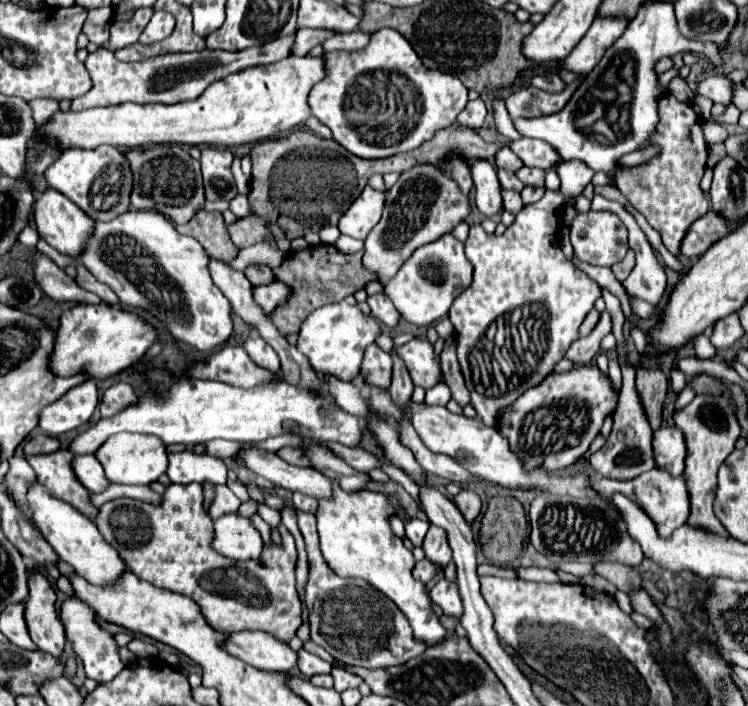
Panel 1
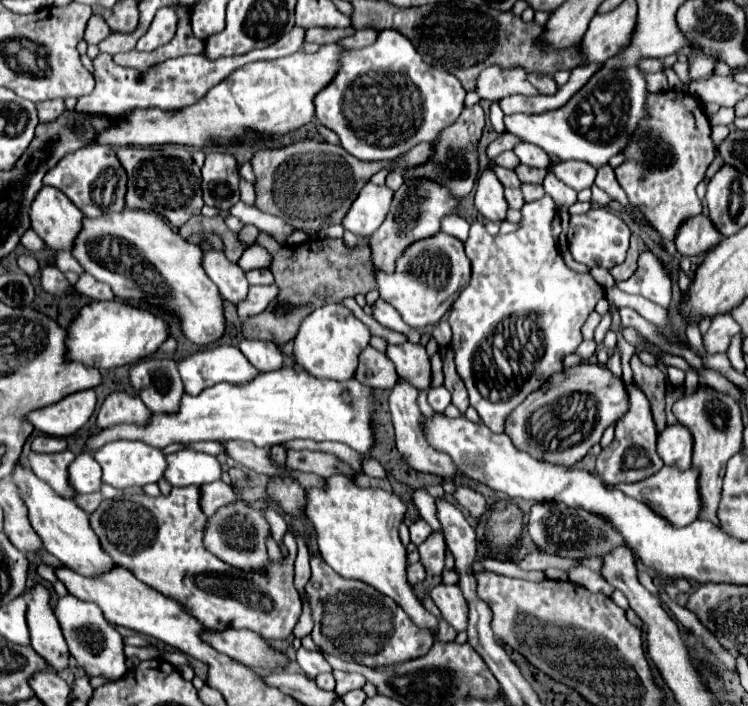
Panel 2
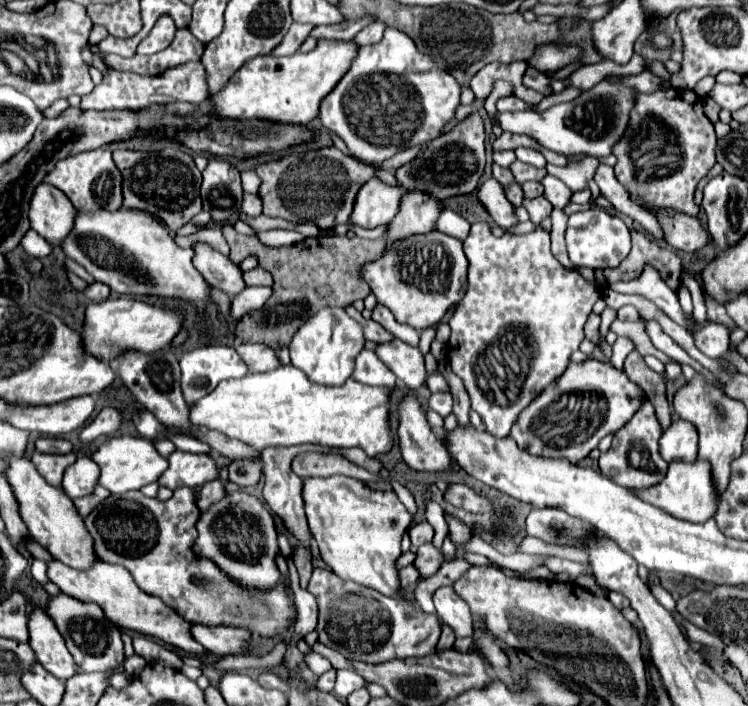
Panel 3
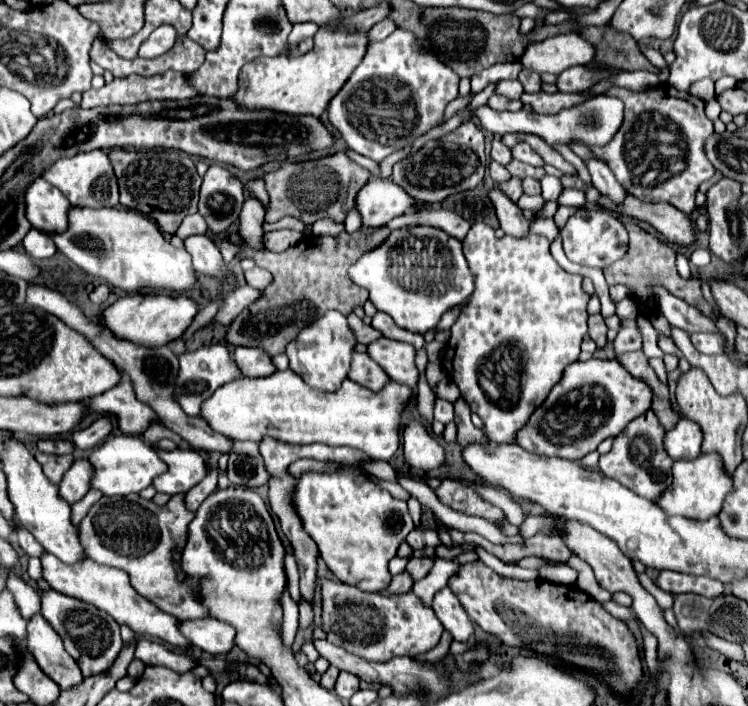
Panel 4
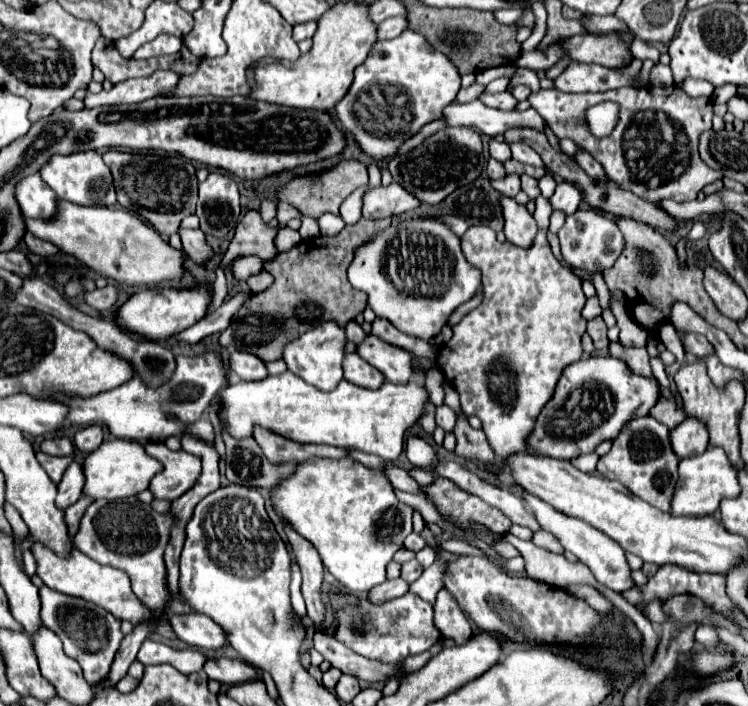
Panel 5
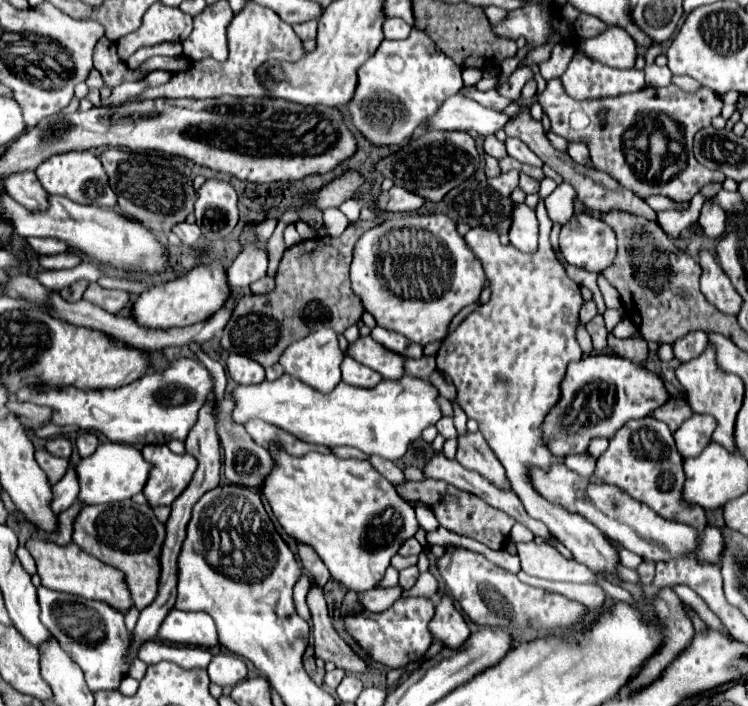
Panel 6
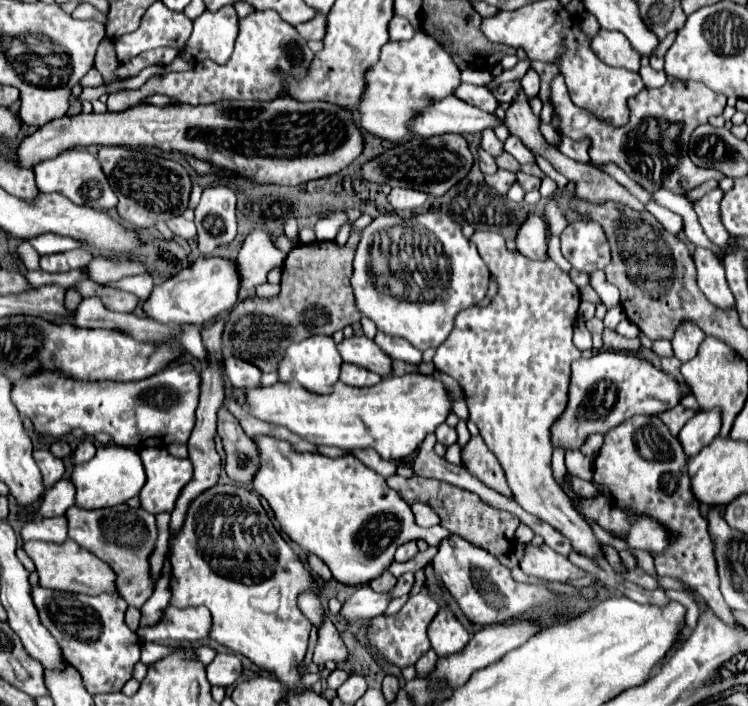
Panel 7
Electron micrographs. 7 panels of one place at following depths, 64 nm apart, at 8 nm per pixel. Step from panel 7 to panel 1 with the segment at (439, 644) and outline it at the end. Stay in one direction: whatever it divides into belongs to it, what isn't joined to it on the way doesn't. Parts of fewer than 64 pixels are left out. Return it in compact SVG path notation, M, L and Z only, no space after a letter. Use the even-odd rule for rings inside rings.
M446 578L436 582L436 586L430 590L430 598L432 598L432 602L436 602L442 608L442 612L446 616L460 620L464 608L462 608L462 600L460 600L458 588L456 588L454 582L450 582Z

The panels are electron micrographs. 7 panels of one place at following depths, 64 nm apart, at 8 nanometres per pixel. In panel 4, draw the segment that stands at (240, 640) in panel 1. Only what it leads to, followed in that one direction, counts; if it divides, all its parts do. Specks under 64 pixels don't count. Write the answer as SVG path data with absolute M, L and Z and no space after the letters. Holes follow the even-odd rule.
M196 618L196 620L182 620L180 632L190 640L192 646L202 648L210 654L226 654L234 646L234 628L228 624L220 624L212 618Z

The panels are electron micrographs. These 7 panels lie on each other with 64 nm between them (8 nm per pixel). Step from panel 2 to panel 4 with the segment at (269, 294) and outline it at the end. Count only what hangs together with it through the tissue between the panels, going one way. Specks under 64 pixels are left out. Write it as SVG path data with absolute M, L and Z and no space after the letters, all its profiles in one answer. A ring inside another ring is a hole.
M250 286L236 288L232 294L228 294L224 298L224 302L218 308L218 314L214 316L212 322L228 326L244 308L248 308L248 304L252 304L252 300L256 300L256 296L260 296L260 290L254 290Z

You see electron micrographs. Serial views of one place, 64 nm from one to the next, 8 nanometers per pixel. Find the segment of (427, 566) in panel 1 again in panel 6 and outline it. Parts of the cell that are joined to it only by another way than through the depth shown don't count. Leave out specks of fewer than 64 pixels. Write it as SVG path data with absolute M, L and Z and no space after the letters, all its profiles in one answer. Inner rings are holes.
M400 586L386 588L386 590L380 590L380 588L364 590L364 592L358 594L358 604L360 604L358 610L384 612L384 610L388 610L388 608L390 608L398 598L400 598L400 594L402 594Z

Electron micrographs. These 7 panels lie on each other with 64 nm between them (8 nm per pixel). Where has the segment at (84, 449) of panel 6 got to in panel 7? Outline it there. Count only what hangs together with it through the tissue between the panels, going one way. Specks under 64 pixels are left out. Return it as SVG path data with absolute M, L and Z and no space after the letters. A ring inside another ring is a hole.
M86 438L84 442L78 444L78 448L76 448L76 452L74 452L74 466L88 462L94 454L96 454L96 446L92 444L92 440Z

